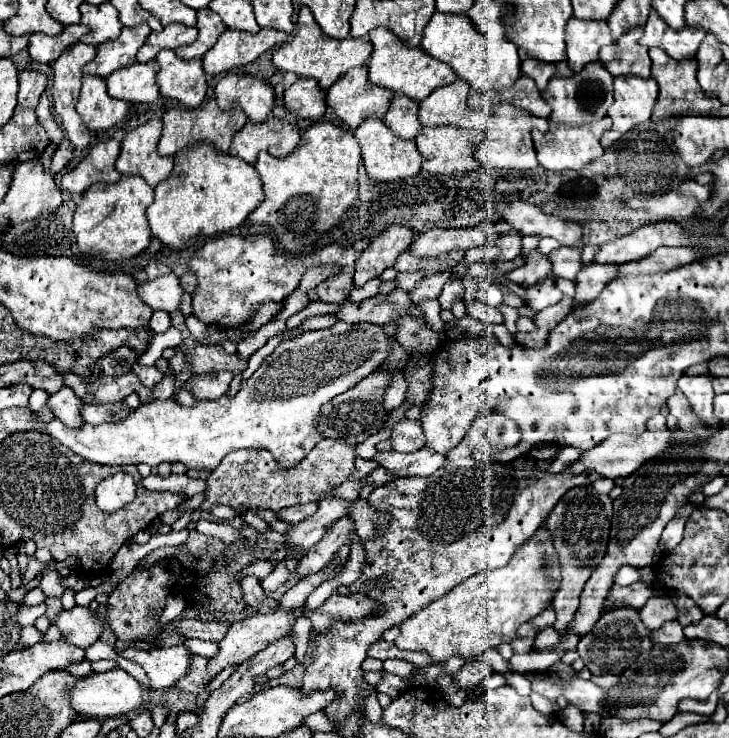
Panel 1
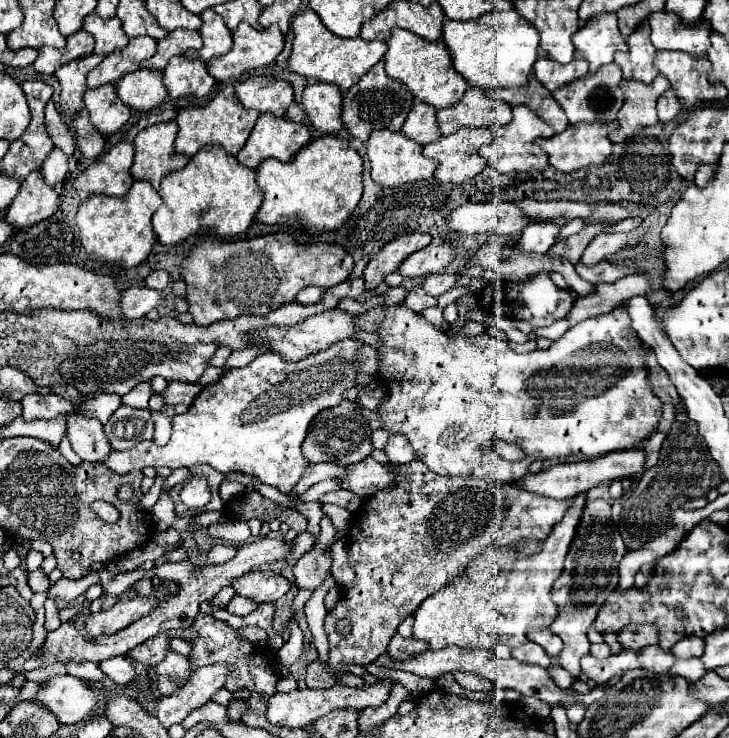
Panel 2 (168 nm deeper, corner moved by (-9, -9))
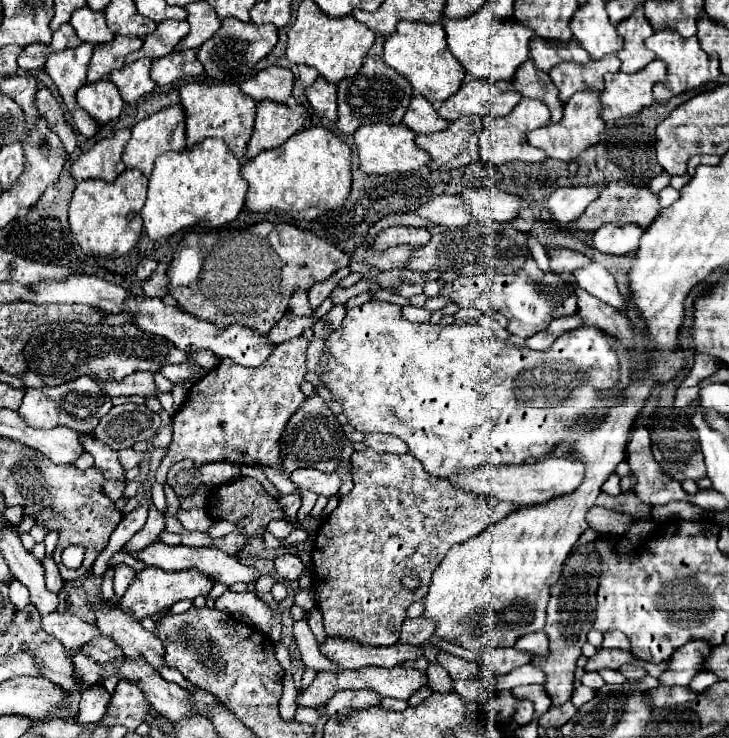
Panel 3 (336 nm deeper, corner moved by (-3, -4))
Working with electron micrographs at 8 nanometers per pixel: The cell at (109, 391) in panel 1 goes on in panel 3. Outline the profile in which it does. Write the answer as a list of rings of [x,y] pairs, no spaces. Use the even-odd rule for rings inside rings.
[[[81,376],[73,382],[61,386],[43,386],[43,388],[27,388],[23,396],[23,404],[17,410],[29,426],[35,428],[53,428],[53,426],[67,426],[77,432],[93,432],[99,424],[99,418],[111,410],[111,398],[99,388],[99,384],[89,378]]]

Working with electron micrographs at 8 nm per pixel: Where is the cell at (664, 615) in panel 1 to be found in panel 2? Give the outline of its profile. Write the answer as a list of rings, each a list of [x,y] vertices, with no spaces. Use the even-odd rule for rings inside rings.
[[[633,625],[633,629],[623,629],[617,639],[623,649],[641,651],[647,645],[657,643],[657,629],[653,629],[653,625],[645,625],[645,627]]]

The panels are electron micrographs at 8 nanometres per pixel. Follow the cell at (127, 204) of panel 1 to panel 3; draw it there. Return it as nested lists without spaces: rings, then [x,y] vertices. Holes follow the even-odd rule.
[[[125,170],[113,184],[85,180],[77,184],[69,204],[69,226],[81,250],[89,256],[119,258],[133,250],[143,232],[141,208],[147,200],[147,178],[139,170]]]

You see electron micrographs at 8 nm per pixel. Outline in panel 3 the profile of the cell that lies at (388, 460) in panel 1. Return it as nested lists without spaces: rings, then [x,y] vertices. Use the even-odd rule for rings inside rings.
[[[299,468],[291,474],[291,480],[301,490],[311,490],[321,496],[335,496],[341,488],[341,474],[339,472],[321,472],[315,468]]]

